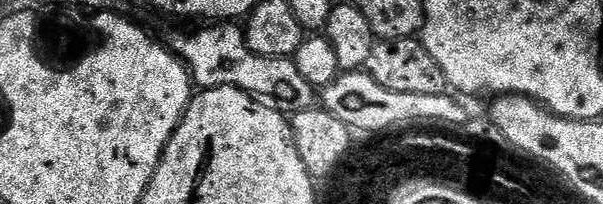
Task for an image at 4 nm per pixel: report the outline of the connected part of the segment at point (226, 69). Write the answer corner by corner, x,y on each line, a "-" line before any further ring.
212,22
193,32
176,32
171,51
184,61
197,89
237,88
271,102
285,114
311,112
317,107
318,92
298,70
295,59
282,56
259,56
250,50
246,32
236,22

